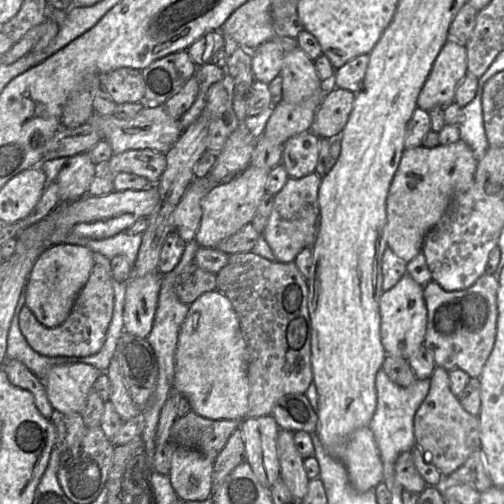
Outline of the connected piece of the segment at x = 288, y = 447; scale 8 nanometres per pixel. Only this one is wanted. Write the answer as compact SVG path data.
M279 430L278 458L280 478L294 497L303 499L307 494L309 478L304 468L304 459L295 447L294 432Z

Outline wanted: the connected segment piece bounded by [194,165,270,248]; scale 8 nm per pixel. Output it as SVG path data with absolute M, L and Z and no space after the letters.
M249 166L226 183L214 184L201 201L202 216L195 241L200 247L216 248L222 241L252 223L257 208L266 191L270 170Z

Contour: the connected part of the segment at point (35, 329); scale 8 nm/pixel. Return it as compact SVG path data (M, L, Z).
M94 264L86 284L78 293L66 320L56 327L46 327L24 305L19 313L19 327L29 346L38 354L48 357L86 357L97 353L103 346L114 308L114 292L109 276L99 264Z

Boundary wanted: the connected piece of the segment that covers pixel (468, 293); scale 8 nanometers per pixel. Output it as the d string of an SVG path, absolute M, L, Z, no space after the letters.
M484 274L464 290L446 291L430 281L423 286L427 326L423 345L433 352L436 366L452 371L461 369L479 378L494 346L497 330L498 278Z

